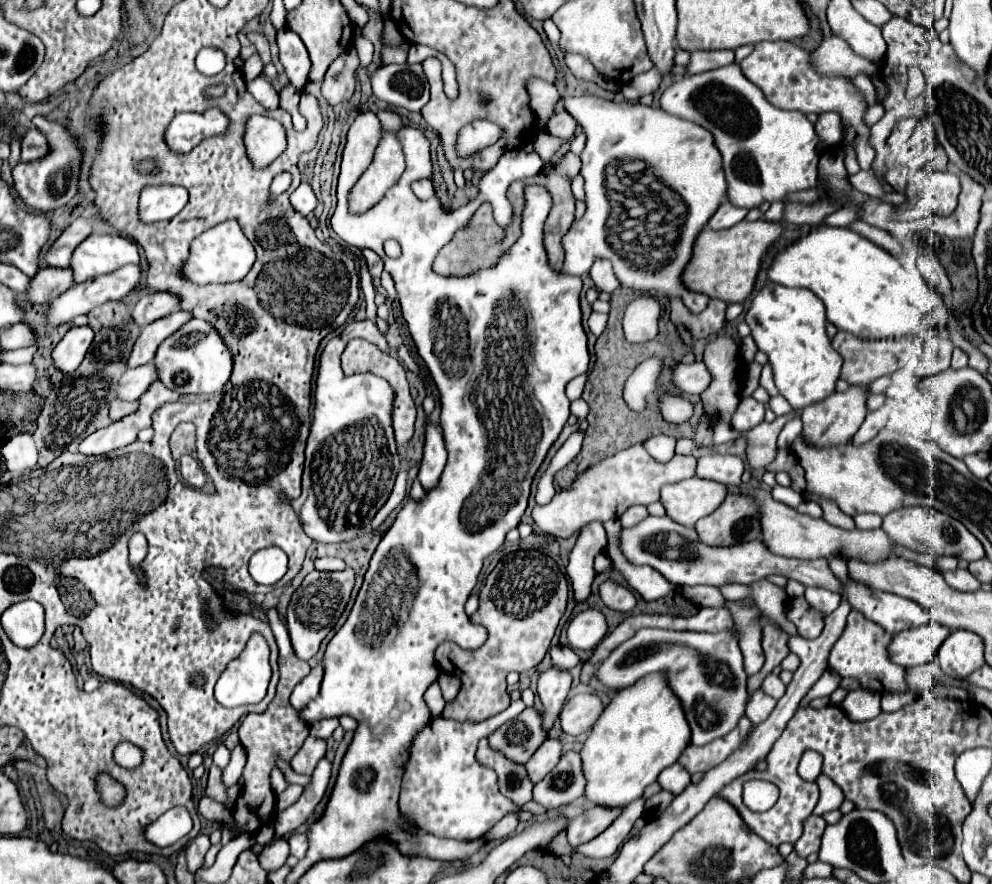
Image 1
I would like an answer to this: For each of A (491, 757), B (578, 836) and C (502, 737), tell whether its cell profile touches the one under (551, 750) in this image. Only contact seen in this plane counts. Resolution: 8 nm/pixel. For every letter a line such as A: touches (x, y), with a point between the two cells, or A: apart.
A: touches (528, 775)
B: apart
C: touches (536, 750)

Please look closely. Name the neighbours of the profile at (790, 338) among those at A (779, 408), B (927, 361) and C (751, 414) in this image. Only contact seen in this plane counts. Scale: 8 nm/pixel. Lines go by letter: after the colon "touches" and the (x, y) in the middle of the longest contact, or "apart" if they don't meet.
A: touches (787, 401)
B: apart
C: apart

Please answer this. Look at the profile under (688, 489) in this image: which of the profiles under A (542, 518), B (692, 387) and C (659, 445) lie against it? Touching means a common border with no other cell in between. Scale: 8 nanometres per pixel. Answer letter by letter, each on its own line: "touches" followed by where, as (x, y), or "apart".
A: touches (673, 483)
B: apart
C: apart

